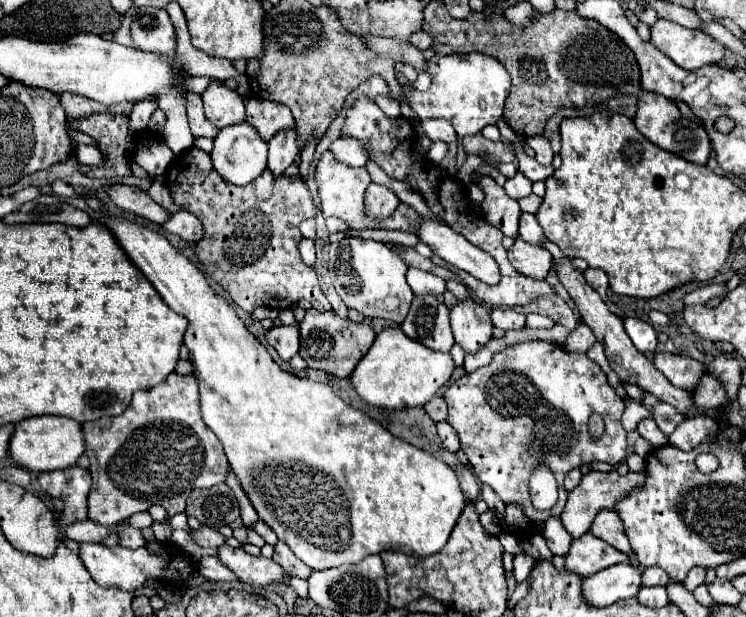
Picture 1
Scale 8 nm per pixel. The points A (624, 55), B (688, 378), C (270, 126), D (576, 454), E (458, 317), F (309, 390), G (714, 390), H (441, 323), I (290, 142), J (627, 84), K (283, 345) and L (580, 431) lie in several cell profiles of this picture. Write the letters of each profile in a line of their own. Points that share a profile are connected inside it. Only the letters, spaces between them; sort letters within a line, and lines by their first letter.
A J
B
C
D L
E
F
G
H
I
K

